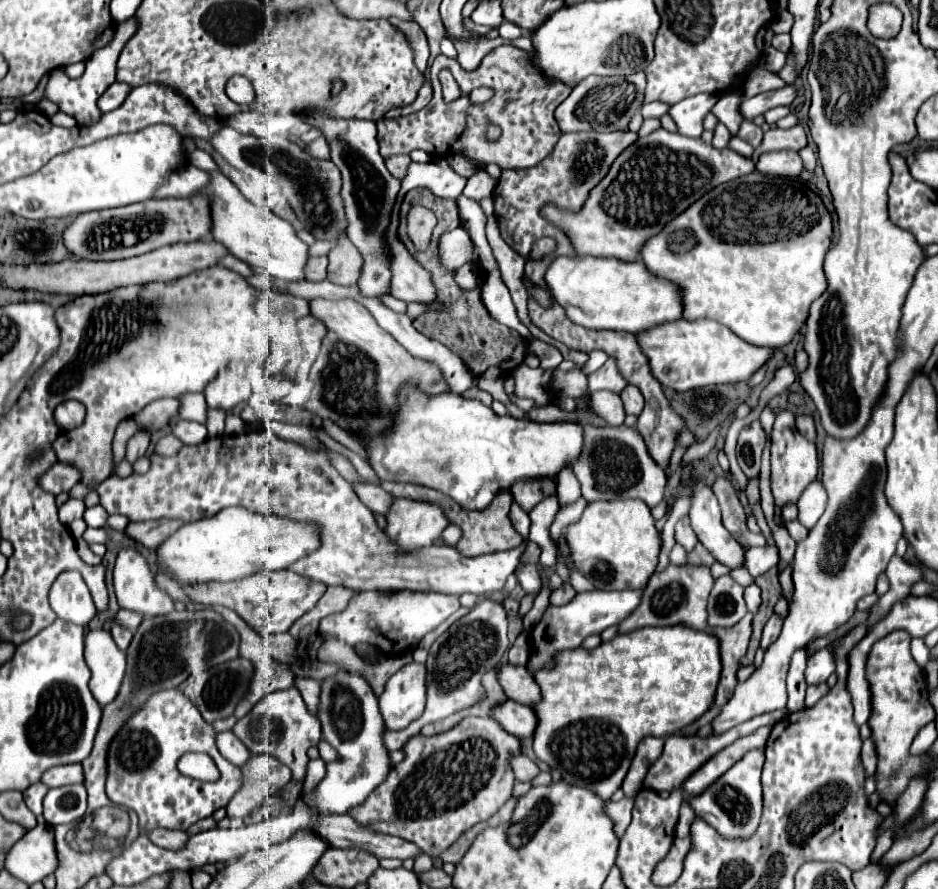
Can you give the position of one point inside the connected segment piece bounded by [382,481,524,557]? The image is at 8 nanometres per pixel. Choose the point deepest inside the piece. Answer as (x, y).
(486, 531)

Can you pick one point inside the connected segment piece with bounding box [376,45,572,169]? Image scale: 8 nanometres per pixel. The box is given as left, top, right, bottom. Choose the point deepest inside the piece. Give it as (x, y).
(524, 102)

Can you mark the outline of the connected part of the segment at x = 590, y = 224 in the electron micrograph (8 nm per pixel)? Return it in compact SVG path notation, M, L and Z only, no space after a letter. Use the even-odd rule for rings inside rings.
M660 127L658 131L646 137L640 137L624 153L620 153L620 157L612 163L608 175L590 191L590 197L584 203L580 213L566 213L558 207L546 205L542 215L568 233L568 237L572 239L580 255L614 257L620 261L638 261L640 247L644 247L648 239L658 235L664 229L664 225L670 223L676 215L686 211L688 205L692 205L696 199L706 195L712 187L720 183L728 183L742 175L748 175L752 171L754 171L754 161L738 155L732 149L714 149L712 145L706 145L702 139L690 139L690 137L684 137L680 133L670 133Z

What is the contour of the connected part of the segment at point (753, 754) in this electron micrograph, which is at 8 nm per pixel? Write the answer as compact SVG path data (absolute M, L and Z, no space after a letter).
M764 749L748 751L728 773L724 773L712 787L708 787L700 797L692 799L694 811L704 817L708 825L712 825L726 839L750 839L762 817L762 787L760 773L764 765Z

